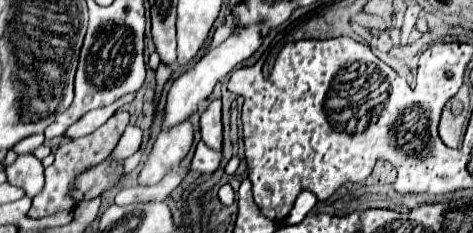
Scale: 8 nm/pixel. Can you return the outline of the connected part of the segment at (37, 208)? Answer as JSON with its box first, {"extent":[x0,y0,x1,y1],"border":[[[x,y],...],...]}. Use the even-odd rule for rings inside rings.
{"extent":[30,109,130,217],"border":[[[118,109],[102,127],[98,127],[96,131],[84,135],[84,137],[78,137],[78,139],[72,139],[72,141],[64,141],[58,151],[56,151],[56,159],[50,167],[46,167],[44,175],[46,175],[46,185],[44,189],[32,199],[32,207],[30,207],[30,217],[46,217],[46,215],[54,215],[58,211],[70,211],[74,209],[76,205],[76,199],[72,197],[72,183],[76,179],[76,175],[84,173],[86,169],[94,167],[96,163],[104,161],[110,151],[114,149],[114,145],[118,143],[120,135],[124,133],[124,129],[128,127],[130,123],[130,113],[128,111],[122,111]]]}

